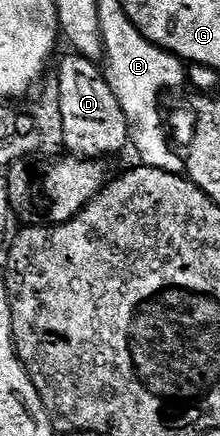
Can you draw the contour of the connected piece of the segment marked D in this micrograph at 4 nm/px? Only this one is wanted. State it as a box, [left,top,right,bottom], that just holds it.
[55,55,131,159]

